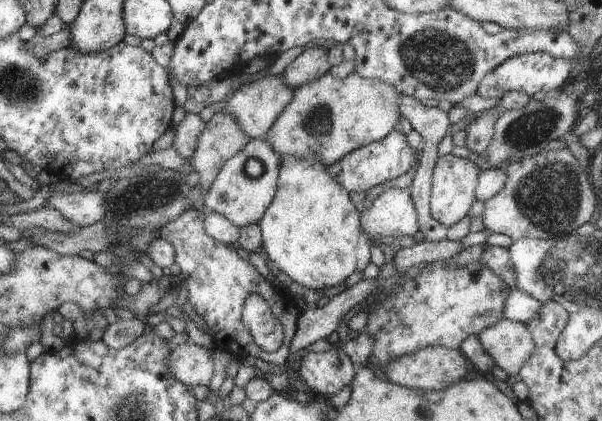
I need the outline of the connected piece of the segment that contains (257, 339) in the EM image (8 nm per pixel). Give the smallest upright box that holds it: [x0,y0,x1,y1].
[244,295,283,352]

